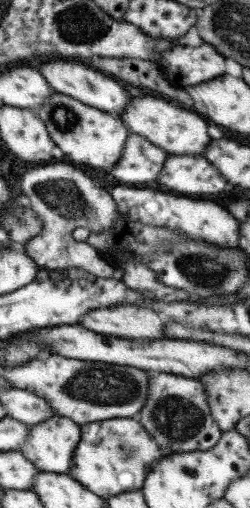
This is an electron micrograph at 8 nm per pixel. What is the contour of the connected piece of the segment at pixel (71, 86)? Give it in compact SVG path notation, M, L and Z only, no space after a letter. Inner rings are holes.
M59 60L45 63L37 70L55 92L72 97L78 102L99 109L99 111L111 114L114 117L120 117L120 113L124 112L124 107L131 97L131 91L125 91L122 83L94 70L90 65L85 67L85 65L79 65L79 63Z

